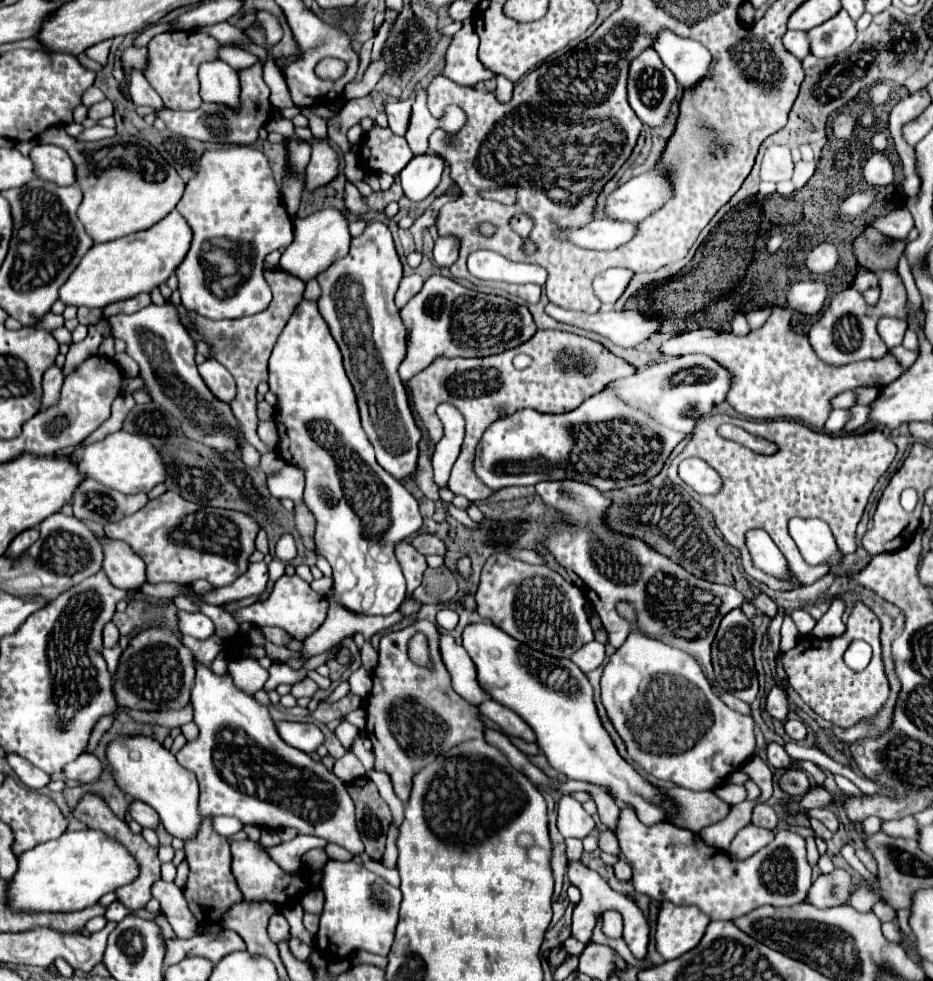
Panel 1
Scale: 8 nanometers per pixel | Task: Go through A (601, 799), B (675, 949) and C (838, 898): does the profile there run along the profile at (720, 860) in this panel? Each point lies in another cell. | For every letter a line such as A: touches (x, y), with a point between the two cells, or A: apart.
A: touches (616, 820)
B: touches (688, 905)
C: touches (808, 890)

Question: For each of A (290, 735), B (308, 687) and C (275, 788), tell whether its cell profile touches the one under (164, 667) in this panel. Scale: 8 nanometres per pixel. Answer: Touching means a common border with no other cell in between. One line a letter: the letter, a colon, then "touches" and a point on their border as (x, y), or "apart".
A: apart
B: apart
C: touches (193, 682)

